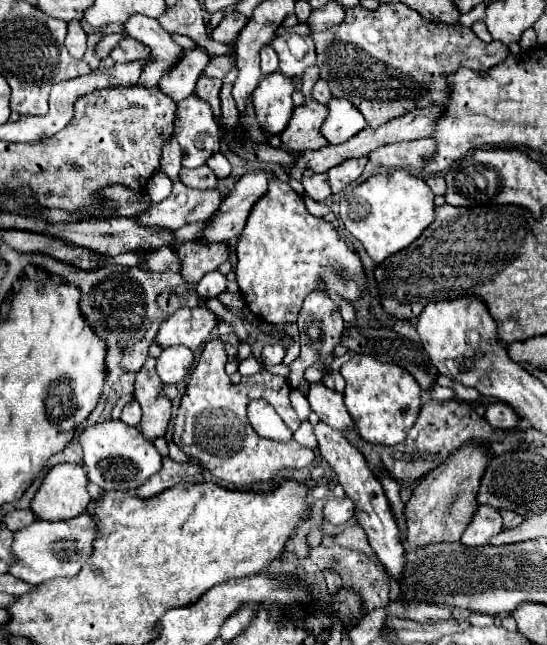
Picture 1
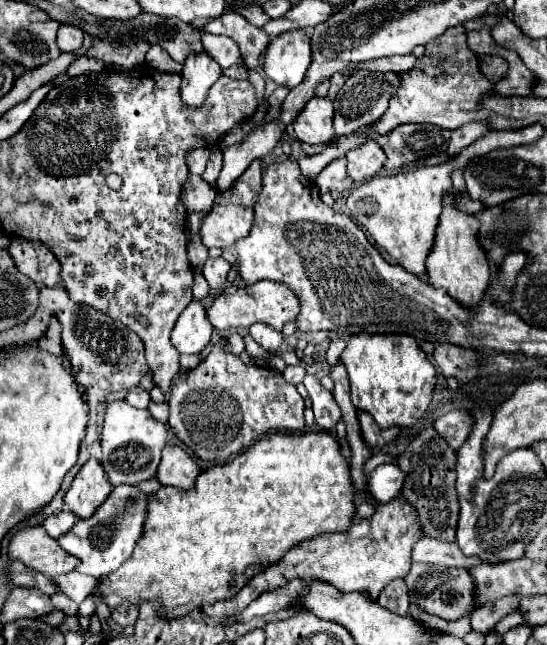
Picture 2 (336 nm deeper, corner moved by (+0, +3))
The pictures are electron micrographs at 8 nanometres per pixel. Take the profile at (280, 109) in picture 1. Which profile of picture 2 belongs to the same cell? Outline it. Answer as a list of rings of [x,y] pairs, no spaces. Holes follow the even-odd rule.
[[[290,30],[276,36],[264,56],[264,72],[278,86],[294,88],[310,66],[310,36],[306,30]]]

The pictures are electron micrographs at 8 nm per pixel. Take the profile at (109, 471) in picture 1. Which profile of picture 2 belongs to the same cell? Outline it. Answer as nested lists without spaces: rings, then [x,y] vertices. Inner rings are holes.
[[[116,400],[108,406],[102,428],[102,466],[114,486],[140,484],[156,476],[162,448],[166,446],[166,426],[150,416],[148,410],[130,406],[126,400]]]

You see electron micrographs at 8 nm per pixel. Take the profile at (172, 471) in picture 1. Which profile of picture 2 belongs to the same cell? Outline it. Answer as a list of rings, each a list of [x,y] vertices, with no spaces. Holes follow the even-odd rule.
[[[166,444],[164,458],[160,462],[160,470],[158,470],[156,478],[164,486],[176,486],[176,488],[188,490],[188,488],[194,486],[200,470],[202,468],[200,468],[198,460],[192,454],[188,454],[180,446]]]

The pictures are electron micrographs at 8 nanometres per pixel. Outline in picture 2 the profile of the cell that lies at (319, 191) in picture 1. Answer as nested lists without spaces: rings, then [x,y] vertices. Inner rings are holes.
[[[346,158],[332,160],[316,178],[316,184],[322,194],[326,192],[342,192],[352,188],[352,178],[346,172]]]

